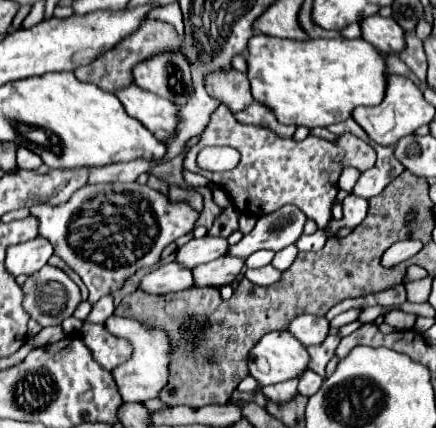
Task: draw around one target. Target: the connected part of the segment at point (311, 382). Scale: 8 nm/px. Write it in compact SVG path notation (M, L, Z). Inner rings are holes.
M307 370L303 372L303 376L299 376L299 392L305 394L305 396L311 396L319 390L323 378L319 374L315 374L313 370Z

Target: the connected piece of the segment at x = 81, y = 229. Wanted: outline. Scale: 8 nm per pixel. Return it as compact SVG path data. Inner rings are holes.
M137 182L83 186L63 206L35 204L31 214L39 218L39 236L49 238L55 254L81 276L91 304L119 290L139 268L157 264L163 248L191 232L199 218L199 212L191 206L183 202L173 204L167 196ZM113 194L123 194L121 198L127 198L127 204L111 202Z

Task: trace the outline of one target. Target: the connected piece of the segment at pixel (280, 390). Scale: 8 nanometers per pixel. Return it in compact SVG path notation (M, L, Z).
M287 380L283 384L271 384L271 386L263 386L261 388L265 396L273 398L273 402L287 402L297 394L297 380Z

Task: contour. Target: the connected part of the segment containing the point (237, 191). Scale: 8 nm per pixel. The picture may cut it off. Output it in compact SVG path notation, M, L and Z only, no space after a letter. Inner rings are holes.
M219 106L211 114L211 124L203 130L197 146L189 150L183 166L191 172L203 174L215 186L225 190L233 208L239 214L265 216L279 210L283 204L299 206L307 218L315 220L319 228L325 228L331 220L331 204L337 194L337 180L345 166L353 166L359 172L369 170L375 164L375 150L353 134L343 134L335 142L307 136L301 142L293 138L279 138L275 132L261 126L239 124L227 106ZM205 146L233 146L239 150L241 160L233 170L207 172L197 166L197 154Z

